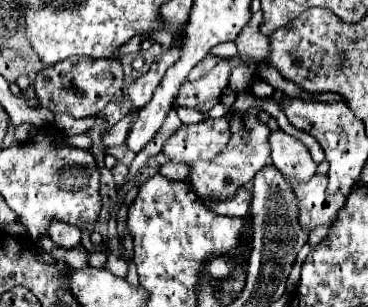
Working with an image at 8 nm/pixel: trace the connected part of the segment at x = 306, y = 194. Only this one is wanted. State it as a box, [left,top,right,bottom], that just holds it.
[295,175,345,231]

